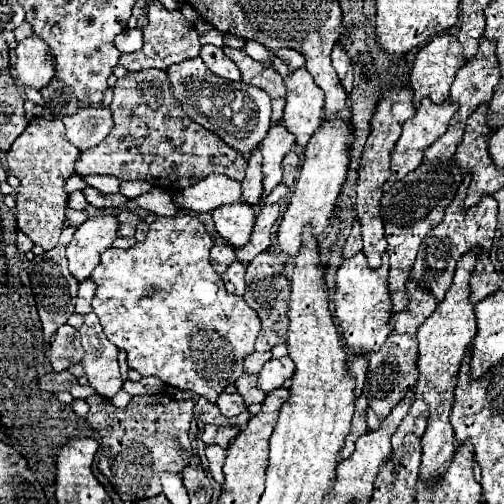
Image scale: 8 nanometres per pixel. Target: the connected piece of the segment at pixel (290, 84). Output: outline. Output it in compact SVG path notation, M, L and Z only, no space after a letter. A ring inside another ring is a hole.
M306 68L294 70L284 82L288 90L284 126L296 136L296 144L304 148L322 122L324 96Z

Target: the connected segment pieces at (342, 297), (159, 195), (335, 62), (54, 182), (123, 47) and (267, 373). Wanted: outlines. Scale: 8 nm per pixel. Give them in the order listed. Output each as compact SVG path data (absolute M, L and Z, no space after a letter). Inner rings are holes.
M362 252L342 262L336 274L336 292L334 292L334 304L336 304L336 318L340 322L342 336L346 346L352 354L370 354L376 348L380 348L390 334L392 328L392 302L388 292L388 256L384 252L382 266L372 270L368 266L368 260Z
M152 190L148 194L142 194L136 198L138 206L158 214L158 216L178 216L178 208L172 204L170 196L164 190Z
M336 44L332 50L332 66L338 72L340 82L346 88L346 92L350 92L352 90L352 62L340 44Z
M34 118L8 150L8 168L20 180L16 194L18 230L44 250L52 250L58 244L60 232L64 228L64 210L68 206L68 192L64 190L64 182L74 174L76 160L78 148L68 142L62 120L48 122L44 118Z
M126 28L122 34L116 36L114 42L120 52L136 52L142 48L142 30Z
M288 356L280 360L270 360L264 364L258 376L258 388L262 388L264 392L272 392L274 388L284 386L284 382L292 378L292 374L294 374L294 362Z

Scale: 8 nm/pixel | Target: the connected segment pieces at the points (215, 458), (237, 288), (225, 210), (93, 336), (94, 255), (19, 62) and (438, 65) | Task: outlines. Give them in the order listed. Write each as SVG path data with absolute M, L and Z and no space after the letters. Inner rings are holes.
M206 446L206 458L208 458L208 472L222 486L224 484L222 464L224 464L224 458L226 458L226 450L224 448L216 448L216 446Z
M234 262L228 270L226 270L226 276L222 278L224 280L224 286L230 294L236 294L236 296L244 296L244 274L246 274L246 268L240 264L240 262Z
M240 202L230 206L220 206L212 212L212 218L214 218L216 234L224 238L228 246L242 248L244 244L250 242L254 218L256 218L256 210L252 206Z
M86 314L80 328L84 358L82 368L88 384L102 396L112 398L122 390L122 378L118 370L118 348L104 336L96 314Z
M94 216L78 226L70 246L66 248L68 270L78 280L84 282L90 278L92 270L100 264L104 250L116 240L118 220L116 216Z
M28 36L16 48L16 78L24 86L36 90L54 76L54 56L40 36Z
M438 34L422 46L414 58L410 86L416 98L428 96L434 102L444 102L450 96L450 84L456 70L464 64L462 44L454 34Z

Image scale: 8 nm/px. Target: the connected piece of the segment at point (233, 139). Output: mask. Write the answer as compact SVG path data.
M200 58L170 66L168 78L172 82L172 92L182 102L186 114L206 130L214 132L218 138L222 138L228 146L242 152L246 158L250 158L252 150L258 148L266 138L266 132L270 128L272 98L266 96L266 92L262 92L260 88L254 88L246 82L222 80L220 76L214 76Z

